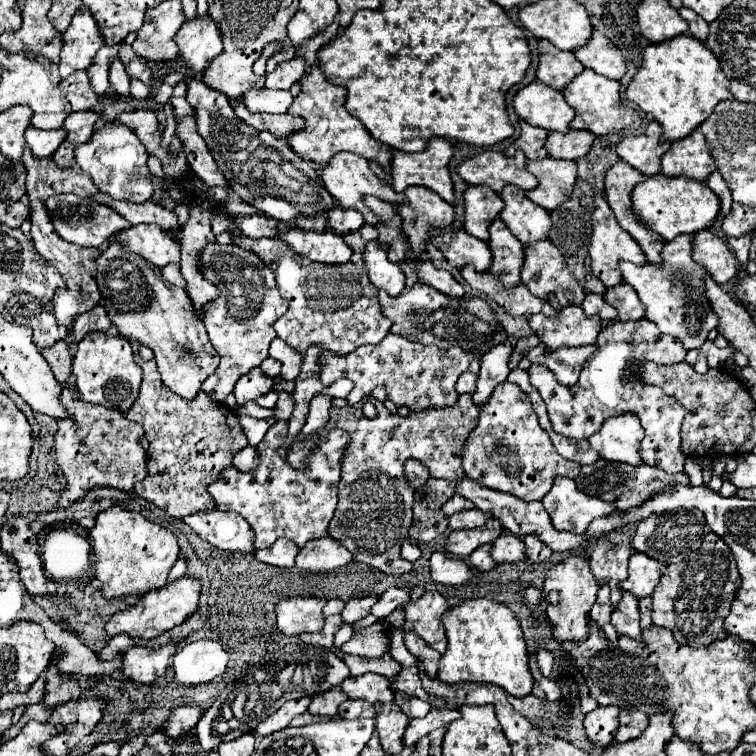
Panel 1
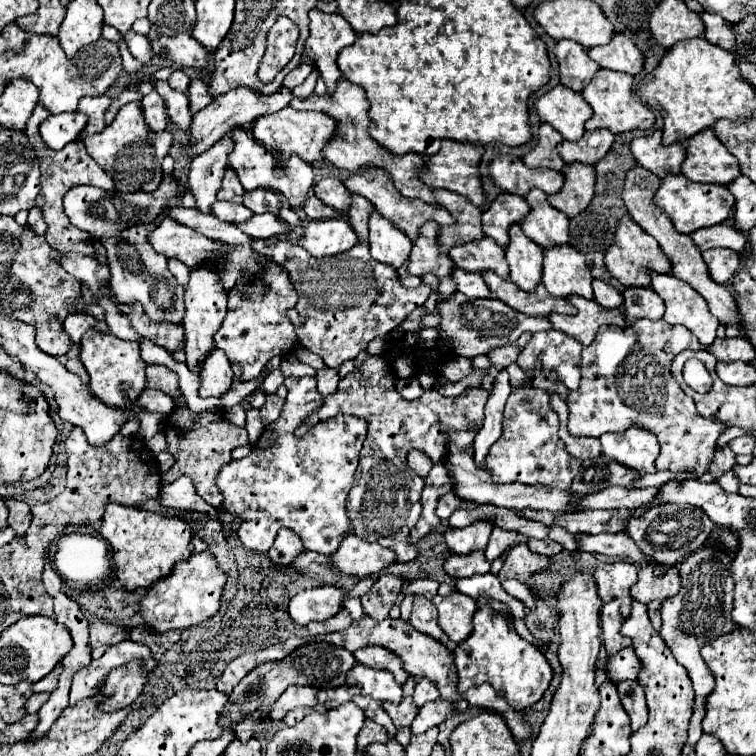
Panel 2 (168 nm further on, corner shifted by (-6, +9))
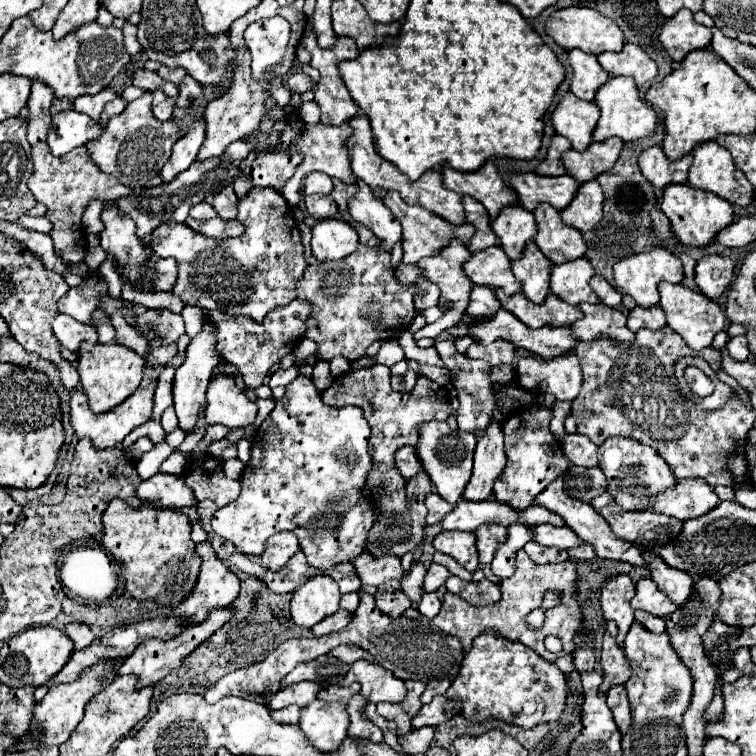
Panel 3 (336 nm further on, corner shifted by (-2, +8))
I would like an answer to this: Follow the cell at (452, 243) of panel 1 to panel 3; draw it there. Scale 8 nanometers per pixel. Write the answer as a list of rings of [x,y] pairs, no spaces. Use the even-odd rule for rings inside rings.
[[[490,246],[482,252],[474,252],[462,264],[466,276],[480,286],[488,288],[502,288],[506,294],[520,292],[518,280],[510,272],[510,258],[498,246]]]

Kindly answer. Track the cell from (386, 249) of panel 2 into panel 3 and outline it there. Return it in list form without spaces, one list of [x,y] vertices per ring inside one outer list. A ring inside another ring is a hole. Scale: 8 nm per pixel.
[[[358,184],[360,192],[348,204],[348,214],[358,224],[366,226],[378,240],[380,250],[392,250],[396,242],[400,242],[400,224],[394,220],[392,212],[372,194],[368,184]]]

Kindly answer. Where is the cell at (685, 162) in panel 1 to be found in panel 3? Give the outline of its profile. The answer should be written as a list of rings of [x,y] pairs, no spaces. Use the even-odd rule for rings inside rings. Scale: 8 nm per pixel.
[[[708,140],[704,144],[698,144],[698,148],[694,148],[694,162],[688,170],[688,184],[706,192],[712,192],[736,206],[750,206],[752,204],[752,184],[746,180],[746,176],[734,166],[734,160],[730,156],[730,152],[726,152],[726,148],[718,146],[714,140]]]

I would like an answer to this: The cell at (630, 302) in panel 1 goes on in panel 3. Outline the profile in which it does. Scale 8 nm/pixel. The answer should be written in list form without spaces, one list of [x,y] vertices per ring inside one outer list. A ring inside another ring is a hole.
[[[636,306],[628,312],[628,328],[632,332],[638,332],[638,328],[652,328],[652,330],[660,330],[666,326],[666,318],[660,306],[652,306],[652,308],[642,308]]]

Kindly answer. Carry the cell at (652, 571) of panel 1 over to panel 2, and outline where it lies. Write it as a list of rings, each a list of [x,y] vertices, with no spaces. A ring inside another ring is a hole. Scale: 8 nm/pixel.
[[[640,565],[638,583],[630,591],[630,595],[632,595],[632,599],[636,599],[640,603],[650,603],[654,599],[666,601],[666,599],[674,597],[678,591],[680,591],[678,571],[670,569],[666,575],[656,577],[652,565]]]

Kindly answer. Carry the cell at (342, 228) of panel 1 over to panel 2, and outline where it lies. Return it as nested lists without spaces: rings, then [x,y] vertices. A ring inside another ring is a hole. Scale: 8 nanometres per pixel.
[[[324,177],[318,183],[314,183],[314,195],[324,201],[326,205],[332,205],[338,213],[346,213],[350,207],[350,191],[344,187],[344,183],[336,177]]]

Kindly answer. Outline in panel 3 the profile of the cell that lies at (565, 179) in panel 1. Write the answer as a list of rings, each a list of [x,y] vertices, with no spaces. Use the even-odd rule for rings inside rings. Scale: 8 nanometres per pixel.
[[[588,180],[580,184],[574,200],[560,210],[564,224],[586,232],[598,224],[602,218],[602,190],[598,180]]]

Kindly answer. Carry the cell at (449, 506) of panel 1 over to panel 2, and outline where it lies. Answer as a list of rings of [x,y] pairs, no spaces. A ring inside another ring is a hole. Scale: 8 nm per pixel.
[[[446,493],[446,495],[442,495],[440,501],[438,501],[436,515],[438,515],[440,519],[448,519],[458,507],[462,507],[462,509],[474,509],[476,503],[472,503],[472,501],[462,501],[462,499],[458,499],[454,493]]]

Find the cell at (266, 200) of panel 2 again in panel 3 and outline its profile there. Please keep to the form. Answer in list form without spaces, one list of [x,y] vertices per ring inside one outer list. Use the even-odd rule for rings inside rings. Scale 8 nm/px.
[[[254,186],[240,199],[236,219],[246,226],[246,232],[238,238],[222,240],[202,236],[186,224],[162,224],[152,232],[150,248],[158,256],[176,258],[178,280],[172,292],[184,304],[262,320],[272,308],[296,298],[294,284],[308,264],[304,260],[300,230],[290,204],[270,186]]]

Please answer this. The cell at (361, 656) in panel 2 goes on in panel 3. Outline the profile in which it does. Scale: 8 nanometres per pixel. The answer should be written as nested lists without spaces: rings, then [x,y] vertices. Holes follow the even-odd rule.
[[[338,646],[330,654],[336,656],[338,660],[346,662],[346,664],[352,664],[356,660],[370,660],[370,652],[366,652],[366,650],[358,648],[358,646]]]

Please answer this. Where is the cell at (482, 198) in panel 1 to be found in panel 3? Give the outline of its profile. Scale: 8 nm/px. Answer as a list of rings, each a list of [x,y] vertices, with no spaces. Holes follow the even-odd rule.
[[[518,204],[504,206],[500,214],[490,222],[490,228],[498,236],[500,246],[510,260],[522,256],[526,240],[536,236],[536,222],[532,212]]]

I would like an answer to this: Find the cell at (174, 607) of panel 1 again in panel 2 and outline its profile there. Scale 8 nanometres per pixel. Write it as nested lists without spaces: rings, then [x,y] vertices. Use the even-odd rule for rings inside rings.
[[[210,551],[194,553],[188,561],[178,563],[166,579],[160,579],[140,603],[140,613],[150,629],[166,633],[172,629],[188,629],[206,621],[206,615],[212,617],[220,609],[222,591],[228,575],[218,567],[216,557]]]

